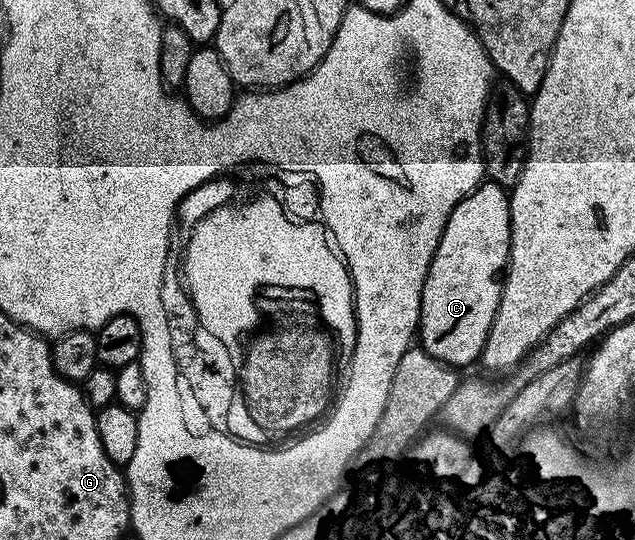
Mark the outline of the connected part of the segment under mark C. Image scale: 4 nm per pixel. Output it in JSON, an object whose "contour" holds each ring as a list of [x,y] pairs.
{"contour":[[[485,181],[467,197],[462,197],[445,223],[441,243],[433,255],[433,263],[427,272],[425,287],[421,295],[421,311],[417,341],[433,359],[444,361],[452,367],[471,365],[483,356],[493,319],[499,310],[503,294],[503,276],[511,259],[511,199],[508,190],[500,185]]]}

